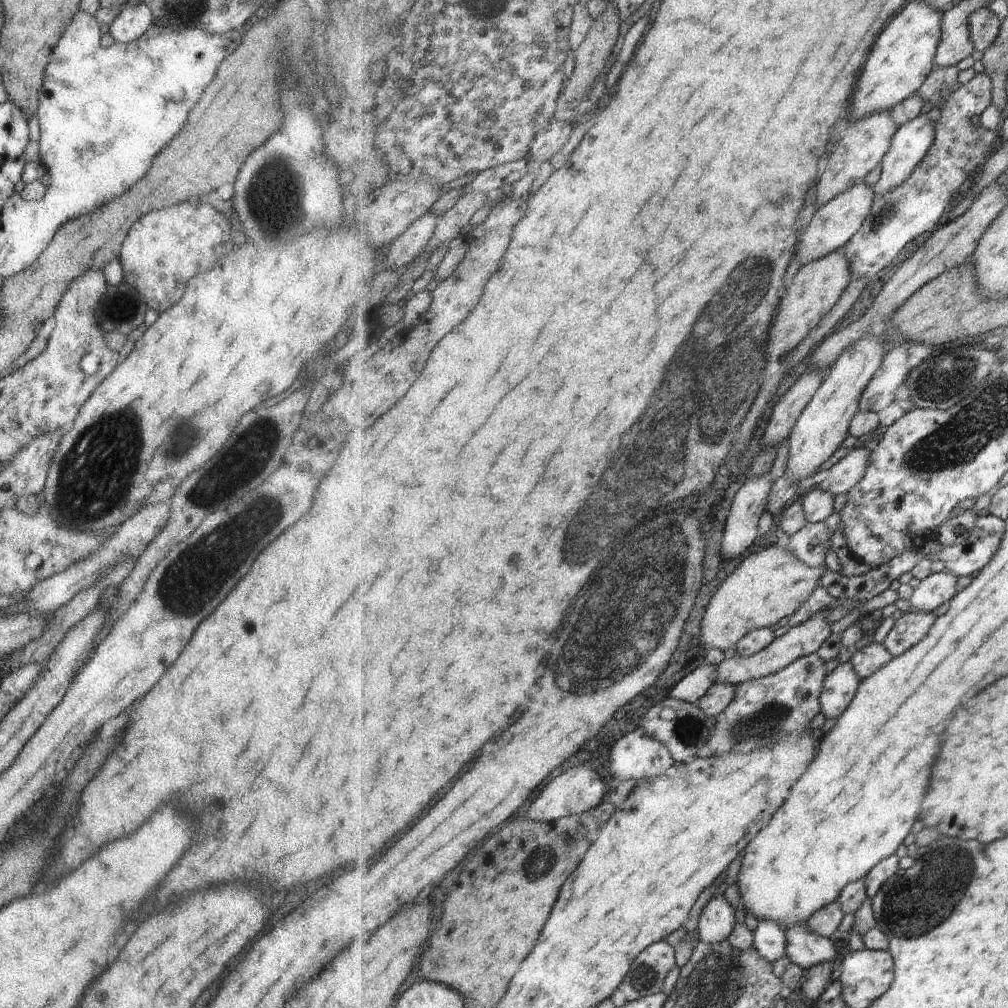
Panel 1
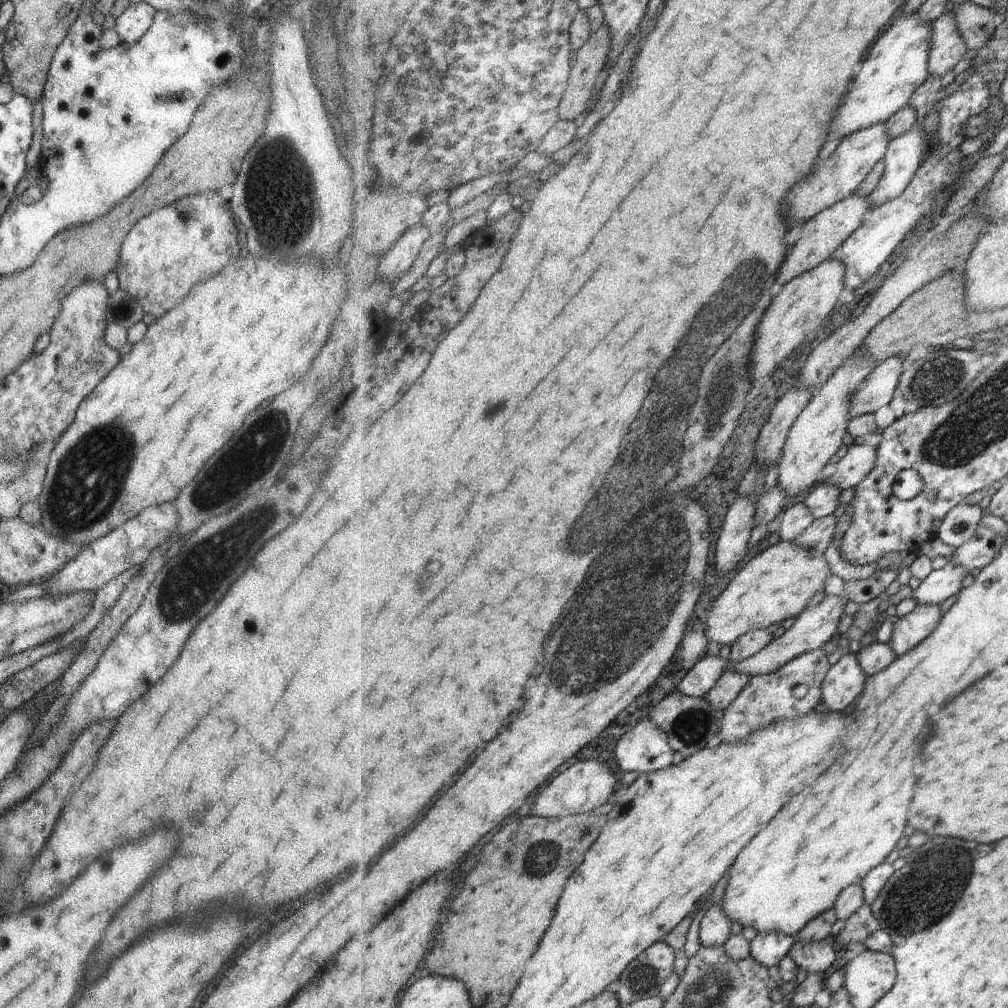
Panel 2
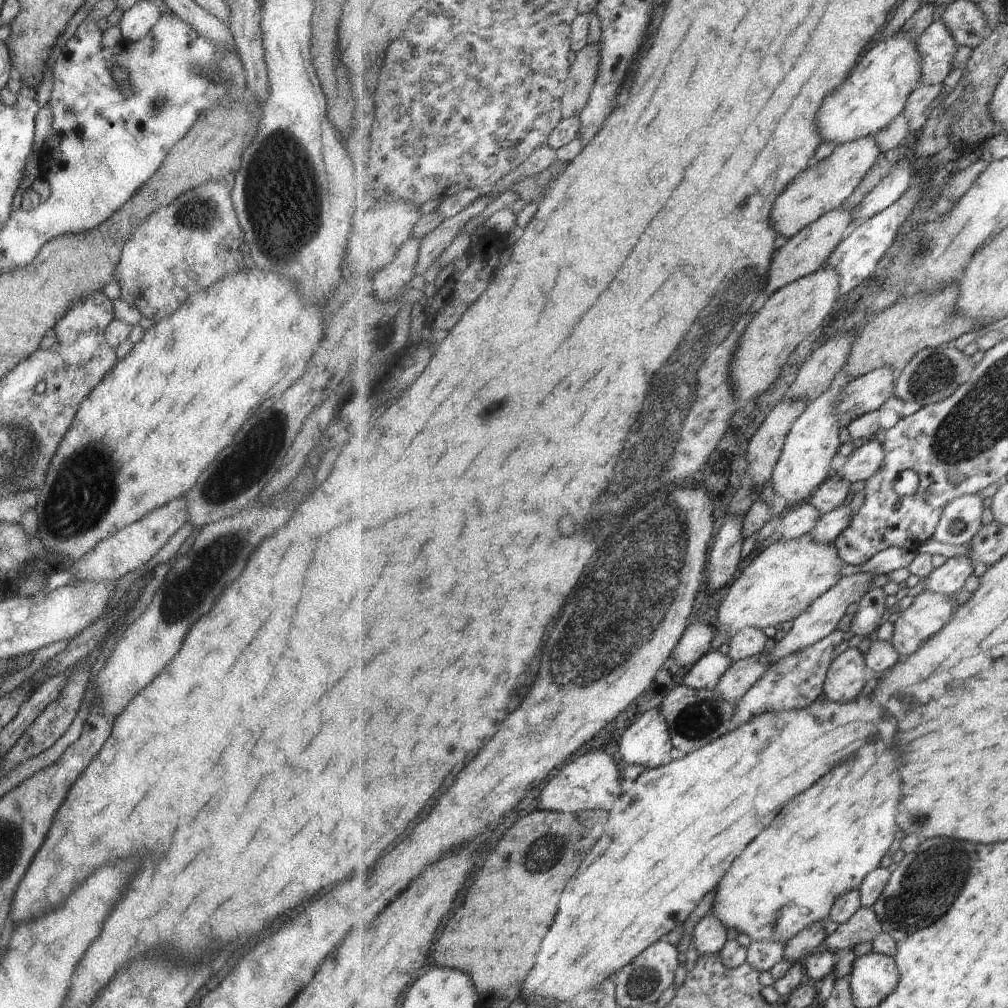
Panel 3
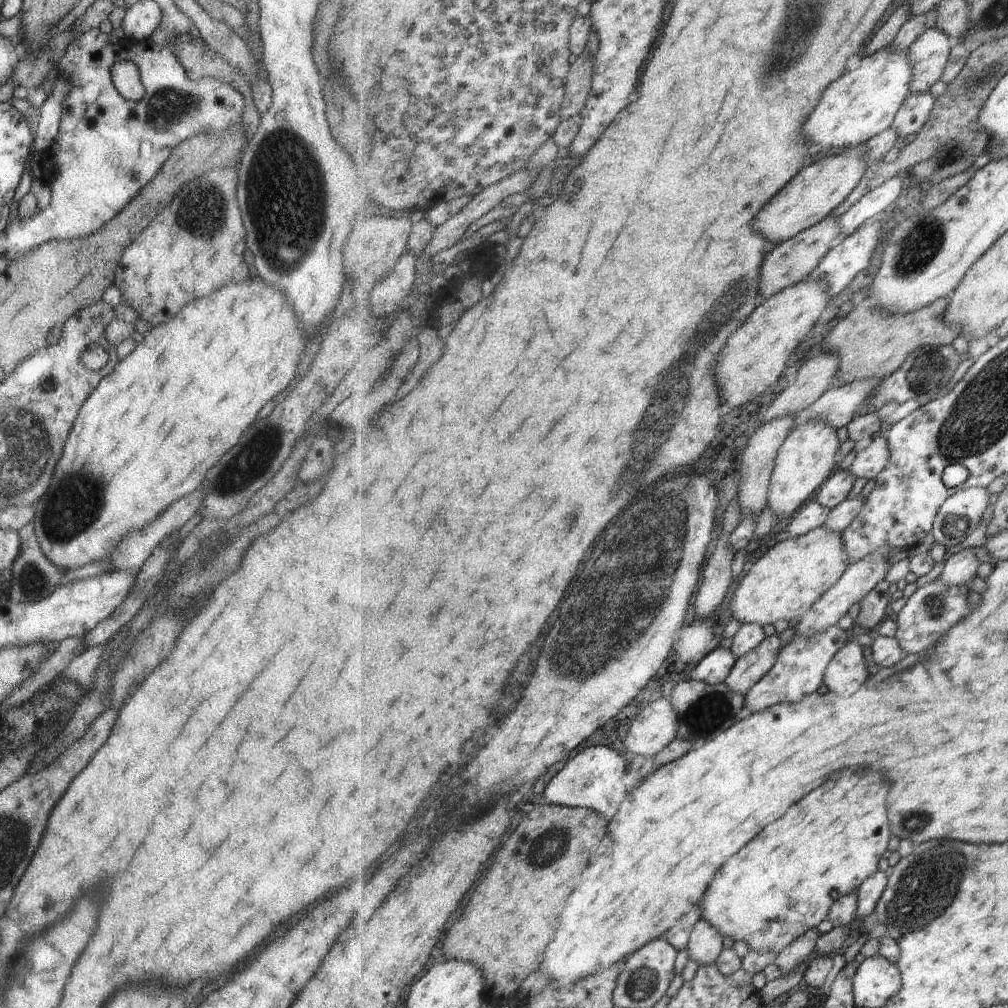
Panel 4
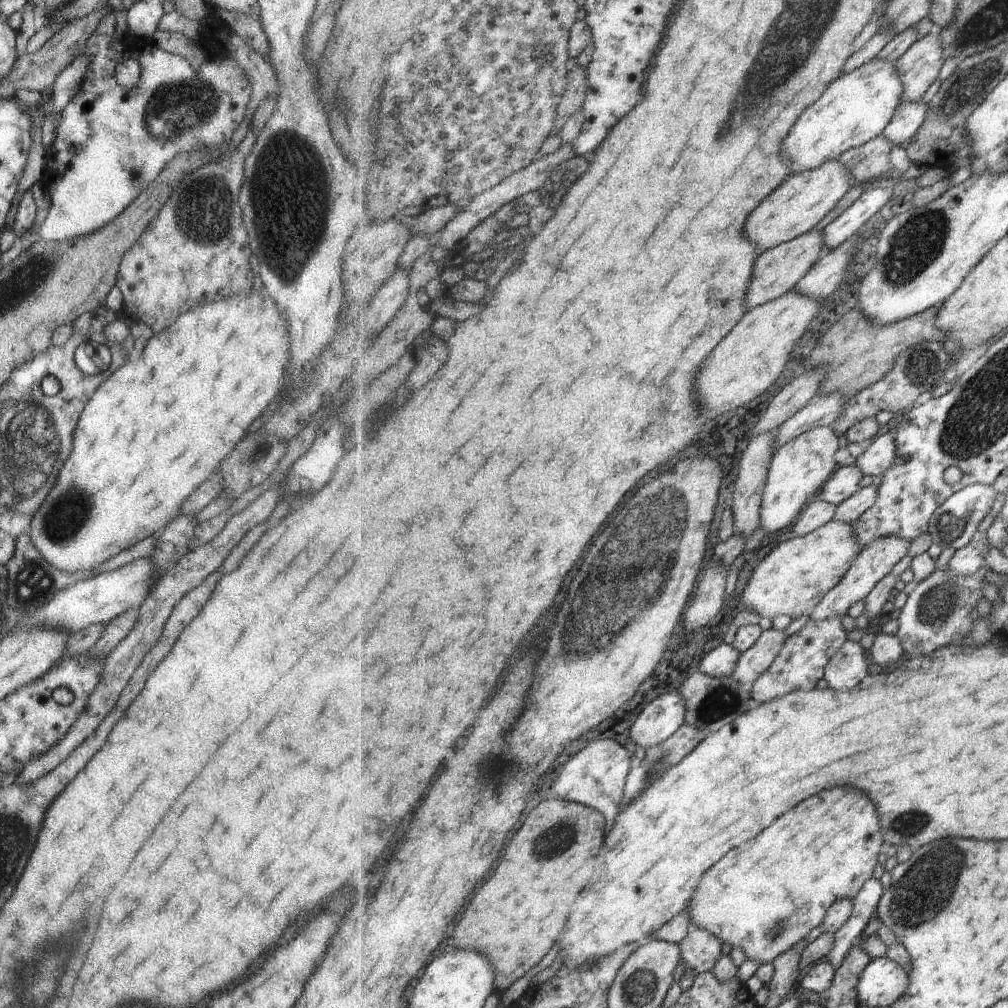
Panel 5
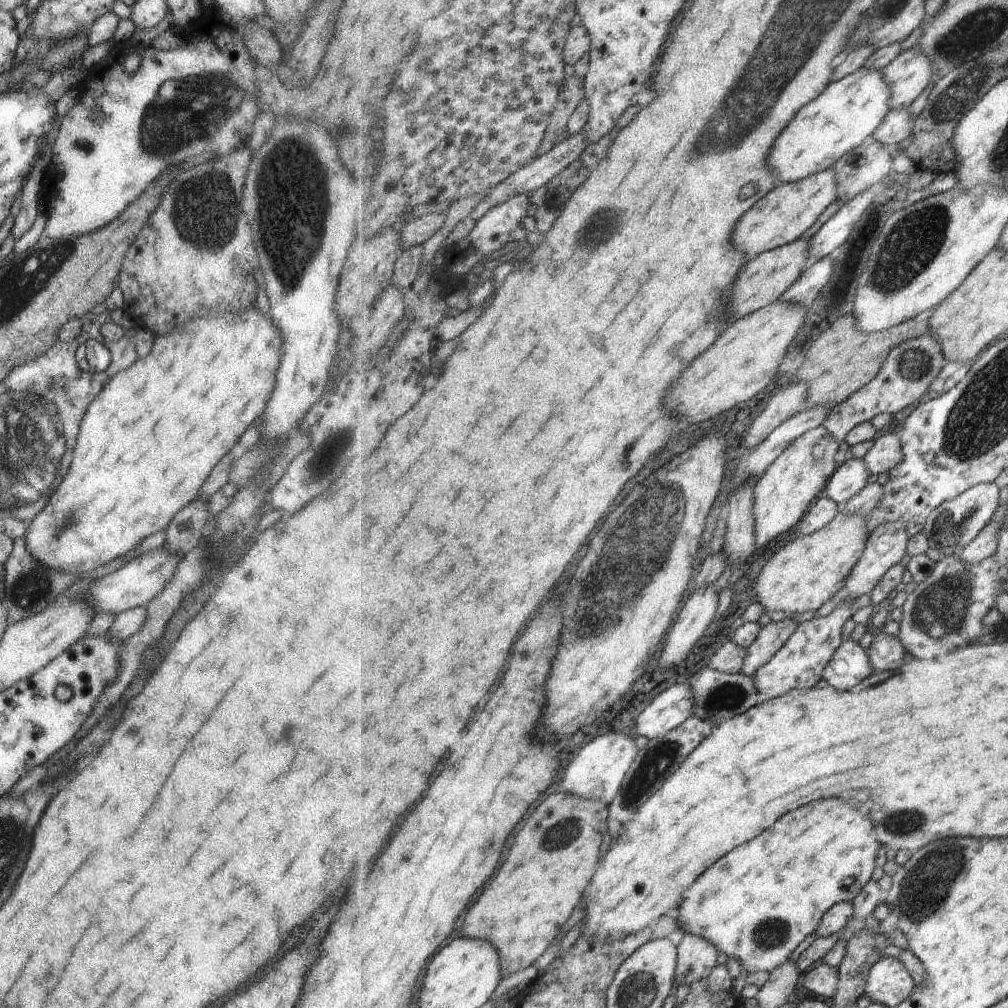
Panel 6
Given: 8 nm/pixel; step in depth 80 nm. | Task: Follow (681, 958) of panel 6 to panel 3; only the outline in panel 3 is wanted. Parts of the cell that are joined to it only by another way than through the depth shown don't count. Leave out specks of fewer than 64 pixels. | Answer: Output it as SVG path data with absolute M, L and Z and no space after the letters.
M708 913L694 931L694 947L699 955L721 953L728 942L728 929L715 914Z

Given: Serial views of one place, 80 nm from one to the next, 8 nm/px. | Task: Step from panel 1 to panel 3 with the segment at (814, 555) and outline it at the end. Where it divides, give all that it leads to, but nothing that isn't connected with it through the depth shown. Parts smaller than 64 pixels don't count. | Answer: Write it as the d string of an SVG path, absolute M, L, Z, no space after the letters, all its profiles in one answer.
M841 506L824 515L811 534L816 542L835 543L846 529L850 529L851 518L854 519L853 510L849 506Z

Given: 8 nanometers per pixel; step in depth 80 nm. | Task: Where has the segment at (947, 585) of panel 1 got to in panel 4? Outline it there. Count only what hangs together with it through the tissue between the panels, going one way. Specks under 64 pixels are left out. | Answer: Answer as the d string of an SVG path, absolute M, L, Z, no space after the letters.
M966 548L951 555L944 564L941 578L951 586L967 585L975 578L982 561L977 559L978 550Z

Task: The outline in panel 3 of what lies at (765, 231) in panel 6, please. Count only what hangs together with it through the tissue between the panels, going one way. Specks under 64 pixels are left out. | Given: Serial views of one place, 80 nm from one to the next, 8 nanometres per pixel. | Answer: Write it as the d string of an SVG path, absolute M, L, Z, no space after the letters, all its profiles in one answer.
M869 135L864 139L855 142L847 142L836 147L830 157L823 159L816 165L801 172L799 177L779 196L779 204L775 204L775 210L771 212L771 225L780 236L791 239L803 228L811 226L827 212L832 212L841 205L857 190L865 174L873 168L877 162L877 156L883 153L883 148L879 148L876 135Z

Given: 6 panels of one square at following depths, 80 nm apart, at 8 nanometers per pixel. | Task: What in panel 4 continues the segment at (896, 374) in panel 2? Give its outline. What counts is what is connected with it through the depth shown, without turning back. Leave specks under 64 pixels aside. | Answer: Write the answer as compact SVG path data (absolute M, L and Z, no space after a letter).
M883 379L858 380L845 386L837 386L823 393L817 402L809 408L798 412L794 418L793 429L802 427L811 421L826 421L832 427L847 426L859 416L859 407L868 403L872 398L874 388Z

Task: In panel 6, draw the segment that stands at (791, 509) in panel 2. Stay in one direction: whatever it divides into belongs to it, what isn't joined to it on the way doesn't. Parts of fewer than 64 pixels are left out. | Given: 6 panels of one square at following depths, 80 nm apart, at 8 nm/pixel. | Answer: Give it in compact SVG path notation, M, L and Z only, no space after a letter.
M822 493L810 504L797 530L800 535L811 536L825 528L841 512L843 512L843 506Z

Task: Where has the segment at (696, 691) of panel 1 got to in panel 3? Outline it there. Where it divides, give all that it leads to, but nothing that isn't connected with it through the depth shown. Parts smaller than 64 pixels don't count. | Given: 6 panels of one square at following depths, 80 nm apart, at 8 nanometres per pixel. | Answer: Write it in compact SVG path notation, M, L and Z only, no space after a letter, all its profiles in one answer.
M714 650L703 656L684 676L683 686L693 690L713 690L726 676L727 670L734 664L728 655Z

